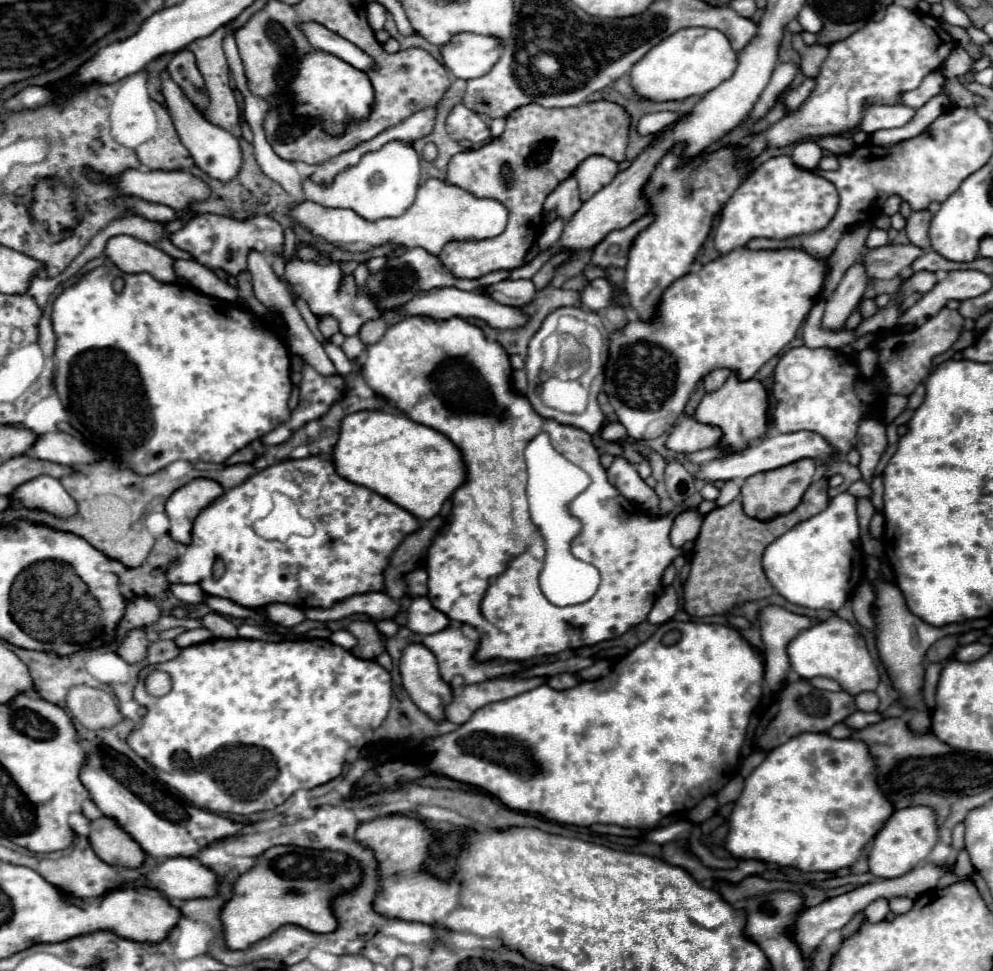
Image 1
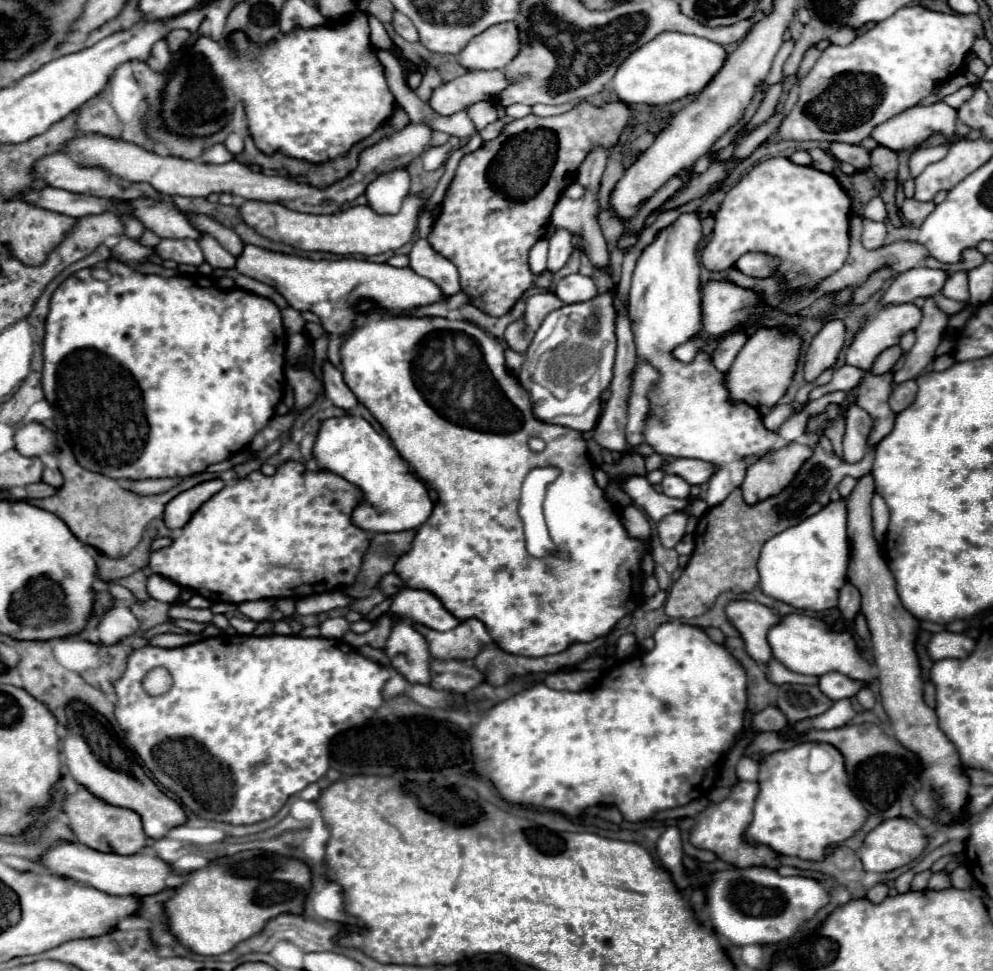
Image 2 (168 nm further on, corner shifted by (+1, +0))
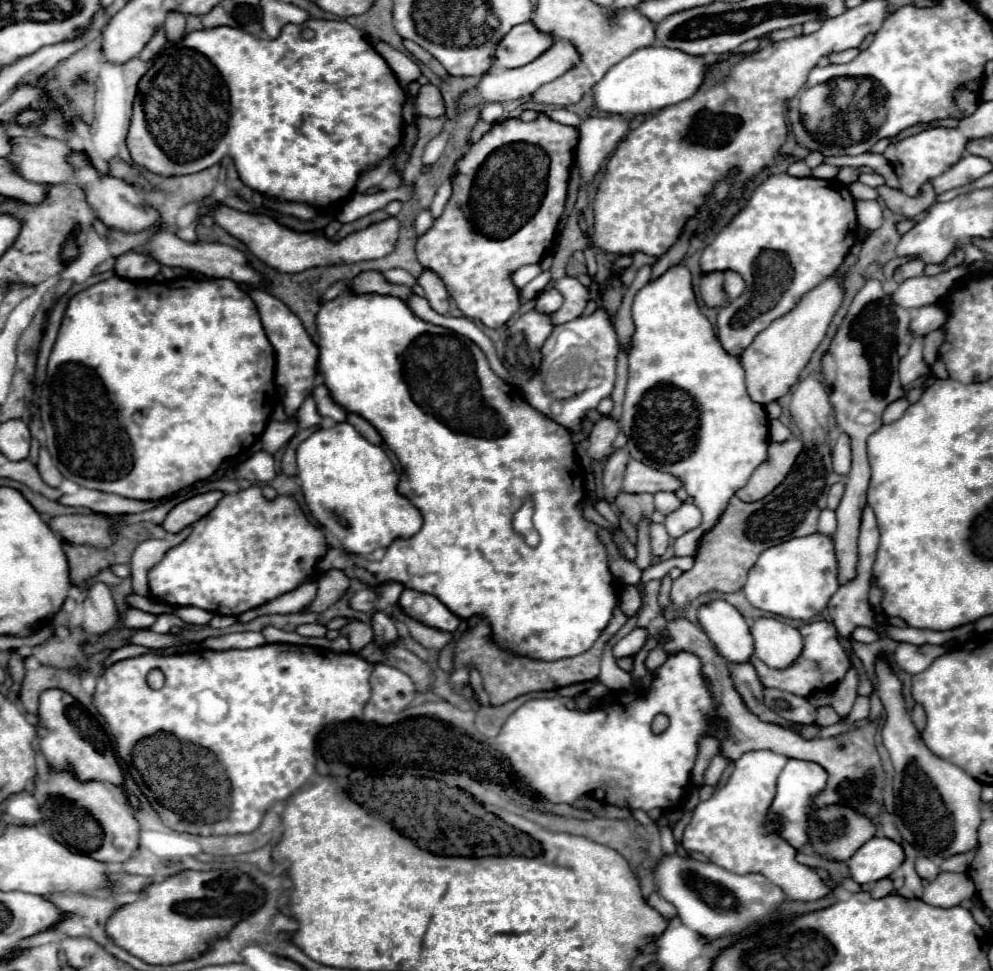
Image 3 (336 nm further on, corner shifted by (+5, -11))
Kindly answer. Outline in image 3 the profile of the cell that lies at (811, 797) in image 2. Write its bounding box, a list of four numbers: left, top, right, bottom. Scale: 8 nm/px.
[771,758,827,848]

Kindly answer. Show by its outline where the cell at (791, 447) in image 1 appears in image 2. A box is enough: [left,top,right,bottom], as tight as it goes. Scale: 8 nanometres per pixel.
[663,459,713,485]

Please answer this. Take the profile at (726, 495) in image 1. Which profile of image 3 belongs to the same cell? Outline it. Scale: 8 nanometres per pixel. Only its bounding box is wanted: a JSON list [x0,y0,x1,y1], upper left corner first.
[621,266,769,556]

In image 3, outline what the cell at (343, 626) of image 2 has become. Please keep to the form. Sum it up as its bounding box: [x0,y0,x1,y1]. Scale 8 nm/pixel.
[295,624,327,638]

